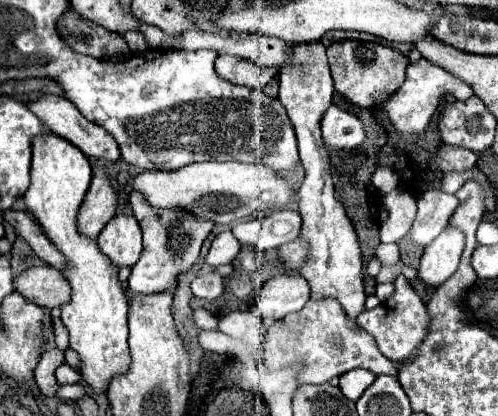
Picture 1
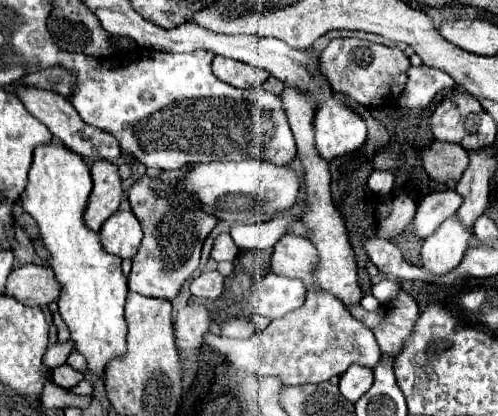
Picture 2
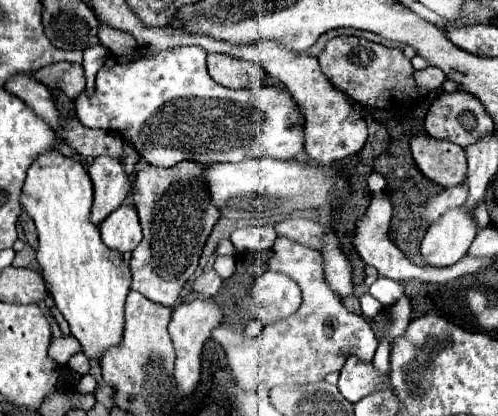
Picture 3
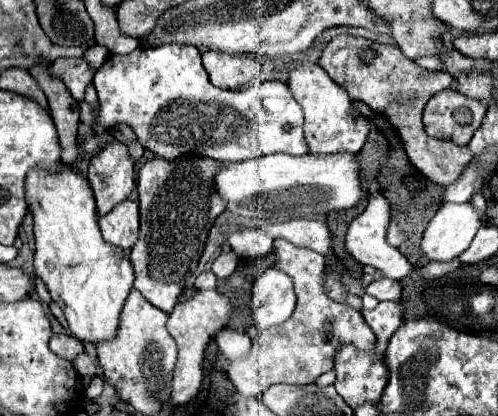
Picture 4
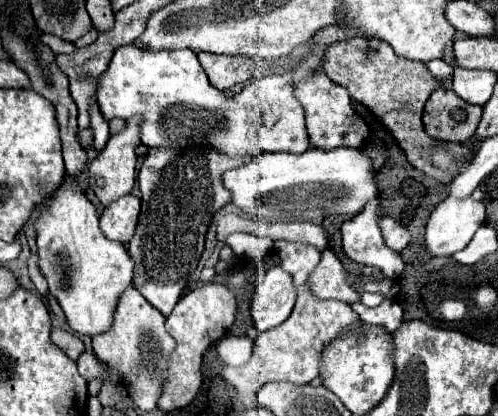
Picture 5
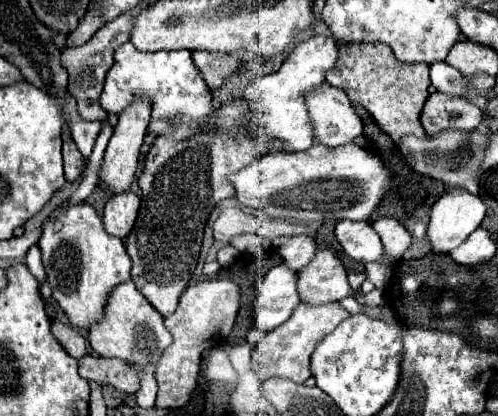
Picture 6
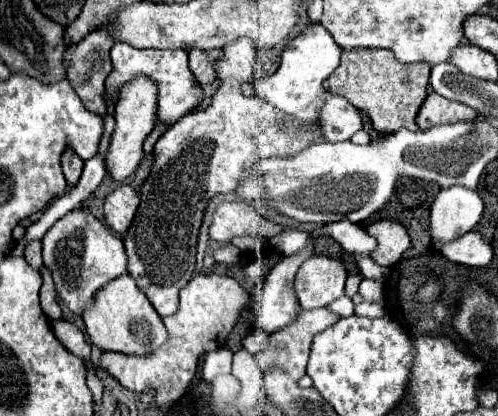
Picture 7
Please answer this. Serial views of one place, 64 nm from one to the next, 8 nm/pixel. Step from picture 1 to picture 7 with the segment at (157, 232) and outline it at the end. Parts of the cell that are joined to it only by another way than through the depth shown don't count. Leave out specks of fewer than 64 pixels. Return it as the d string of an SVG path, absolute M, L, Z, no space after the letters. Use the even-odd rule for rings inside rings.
M250 38L236 40L236 44L228 44L220 52L222 56L216 60L218 90L212 98L212 104L206 110L186 114L180 122L172 124L166 130L166 134L156 142L154 168L142 186L138 212L128 232L124 234L124 246L128 254L128 274L136 280L138 288L148 296L148 300L152 302L152 306L162 318L178 310L178 292L194 274L196 244L194 244L194 236L186 234L186 224L202 222L202 212L206 202L214 194L236 190L240 180L248 176L248 168L252 168L256 160L268 156L294 156L296 152L308 148L312 142L316 144L324 140L324 132L320 132L320 124L312 124L308 132L298 132L298 134L288 132L288 128L284 128L284 114L278 108L272 108L264 98L246 97L242 94L242 84L254 80L252 74L254 74L254 62L258 52Z

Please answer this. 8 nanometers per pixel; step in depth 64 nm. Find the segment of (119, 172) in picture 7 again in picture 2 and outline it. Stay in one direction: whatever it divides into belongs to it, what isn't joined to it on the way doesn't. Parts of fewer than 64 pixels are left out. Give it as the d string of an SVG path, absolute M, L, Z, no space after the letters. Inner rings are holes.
M98 160L90 166L94 188L92 196L88 200L88 208L84 214L84 220L88 228L94 232L100 230L100 226L118 210L122 202L122 178L118 174L118 166L110 160Z

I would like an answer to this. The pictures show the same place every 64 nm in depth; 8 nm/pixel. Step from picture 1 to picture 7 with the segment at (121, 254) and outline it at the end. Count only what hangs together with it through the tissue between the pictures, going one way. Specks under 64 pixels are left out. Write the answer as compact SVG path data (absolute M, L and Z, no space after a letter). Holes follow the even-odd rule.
M122 182L104 200L104 216L106 216L108 226L114 232L124 234L136 214L138 202L140 202L140 198L138 198L134 186L130 186L128 182Z

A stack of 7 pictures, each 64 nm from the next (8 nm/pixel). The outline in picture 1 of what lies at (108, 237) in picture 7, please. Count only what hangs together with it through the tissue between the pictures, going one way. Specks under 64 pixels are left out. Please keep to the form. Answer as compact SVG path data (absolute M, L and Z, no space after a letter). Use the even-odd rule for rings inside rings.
M48 132L48 136L38 136L32 140L32 168L30 168L30 188L24 194L24 202L26 202L26 210L28 214L42 226L42 232L46 234L46 238L64 254L66 258L66 268L62 270L64 278L68 280L70 288L72 288L72 298L68 304L62 304L62 322L70 332L70 348L76 350L82 358L82 382L86 382L88 386L92 386L96 392L102 392L108 388L112 376L116 376L118 372L126 372L128 370L128 362L130 362L130 354L128 354L128 326L126 326L126 314L128 314L128 298L126 298L126 288L118 278L118 268L116 264L112 264L112 260L108 260L94 238L80 234L80 230L76 228L76 212L80 210L80 204L90 188L90 178L92 178L92 168L88 158L72 144L68 144L68 140L54 136L52 132Z

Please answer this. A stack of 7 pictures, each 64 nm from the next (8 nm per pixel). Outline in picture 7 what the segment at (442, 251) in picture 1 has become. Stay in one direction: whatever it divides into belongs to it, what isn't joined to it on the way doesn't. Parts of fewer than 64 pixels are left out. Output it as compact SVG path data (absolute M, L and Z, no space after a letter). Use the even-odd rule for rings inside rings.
M464 186L442 188L430 206L430 232L438 242L450 242L470 232L482 218L482 198Z

